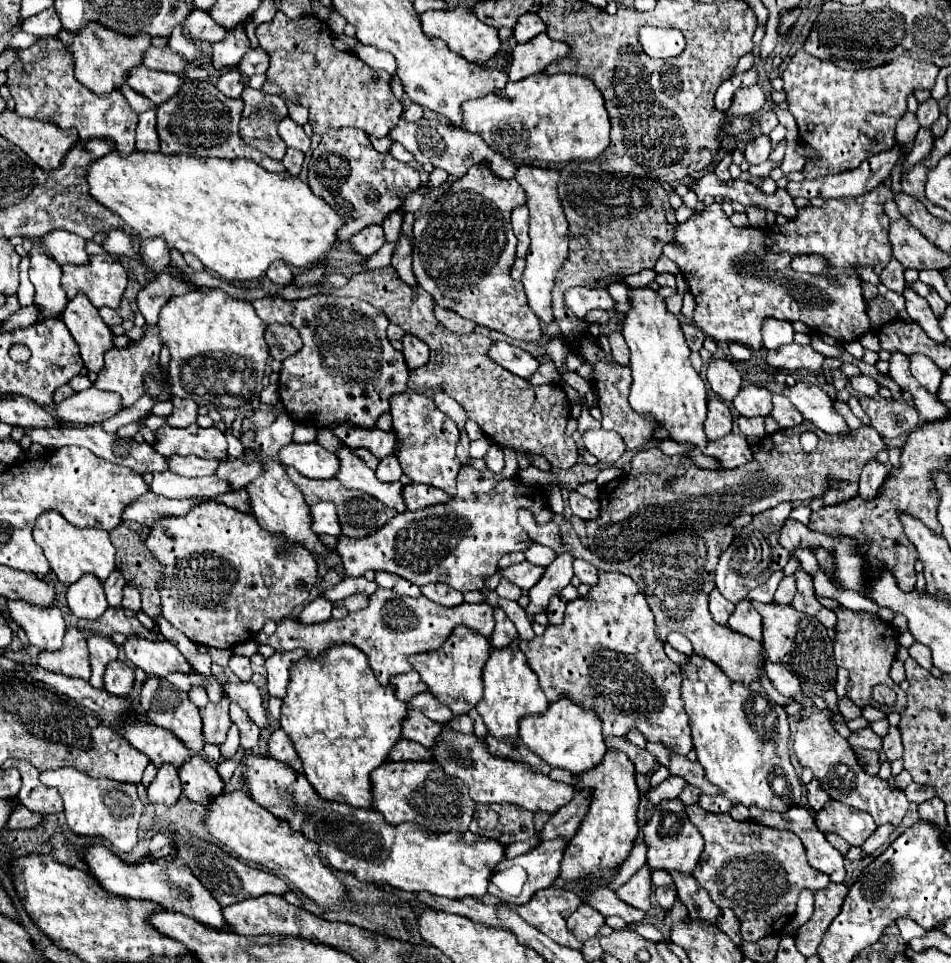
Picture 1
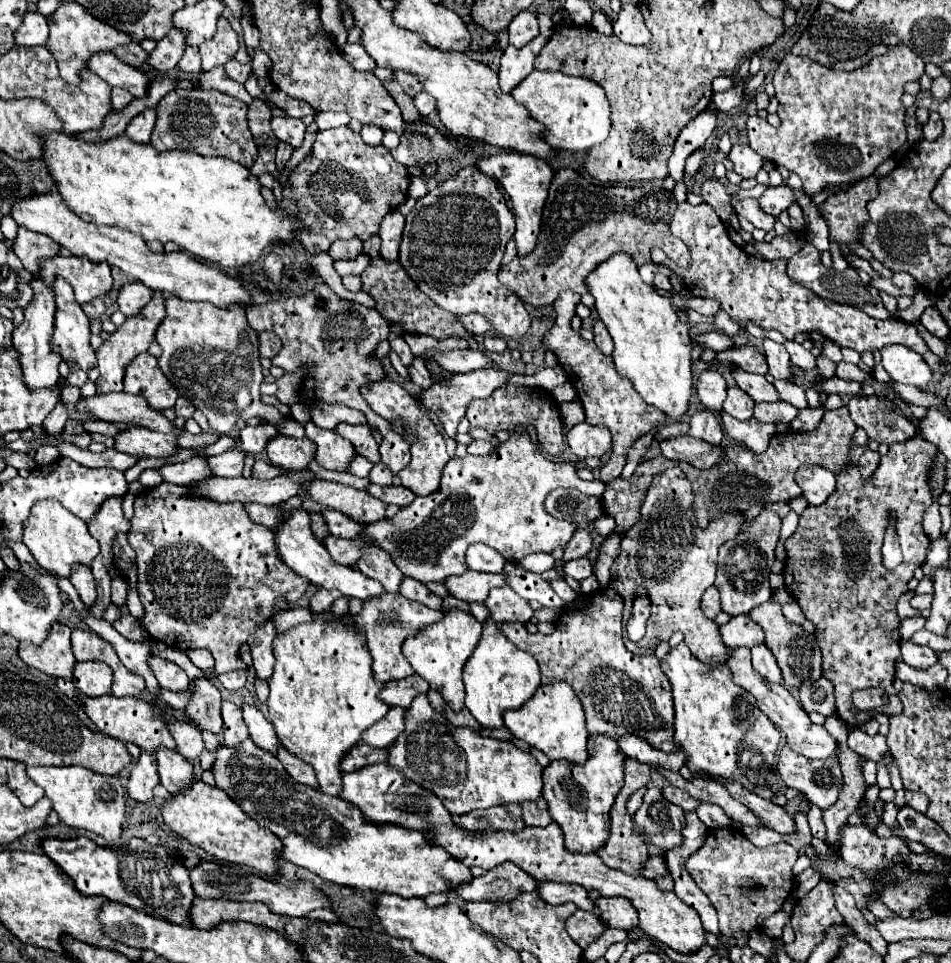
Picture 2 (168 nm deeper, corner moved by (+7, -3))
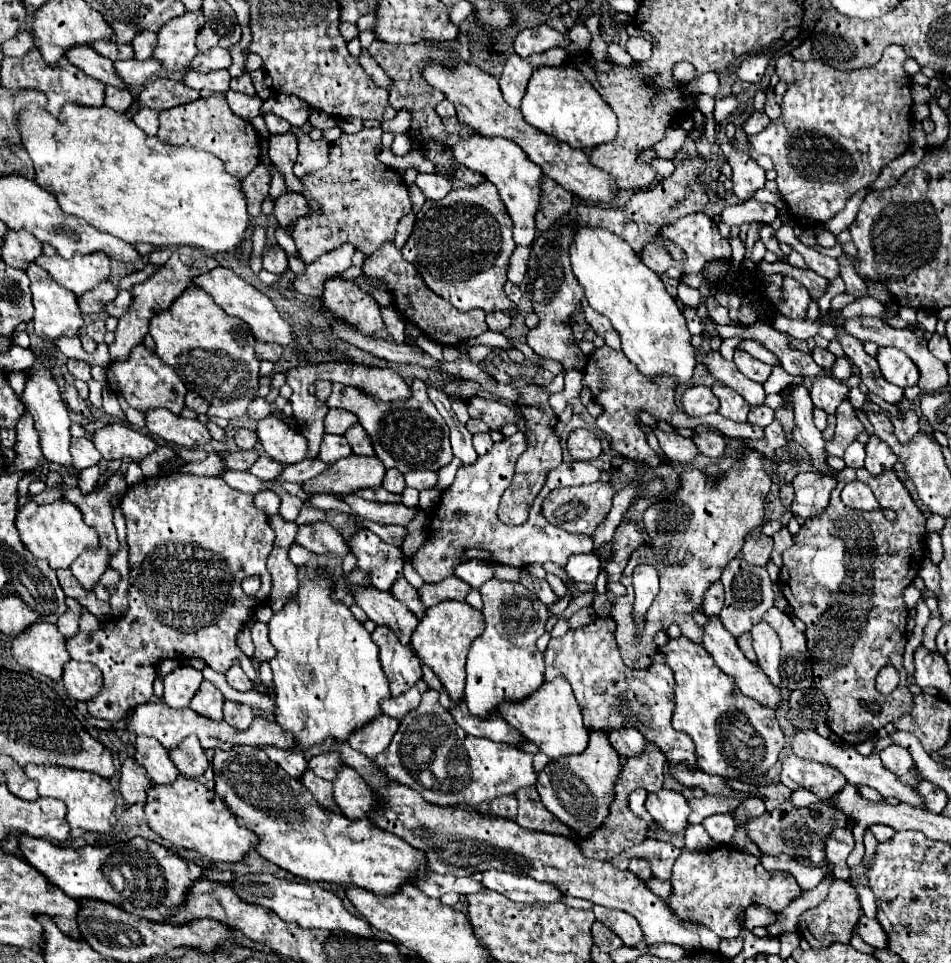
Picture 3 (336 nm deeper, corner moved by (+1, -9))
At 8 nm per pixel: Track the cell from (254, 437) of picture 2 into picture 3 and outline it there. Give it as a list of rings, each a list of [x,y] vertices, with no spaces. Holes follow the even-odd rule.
[[[237,430],[235,442],[237,442],[237,446],[239,446],[241,450],[253,450],[253,448],[257,446],[259,438],[257,438],[255,432],[249,432],[249,430]]]

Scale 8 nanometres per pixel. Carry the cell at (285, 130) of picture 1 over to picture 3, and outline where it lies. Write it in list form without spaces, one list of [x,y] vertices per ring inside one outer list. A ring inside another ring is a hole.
[[[273,114],[265,116],[265,122],[267,122],[267,128],[269,128],[271,134],[285,134],[285,132],[291,130],[291,124],[287,120],[283,120],[279,116],[273,116]]]

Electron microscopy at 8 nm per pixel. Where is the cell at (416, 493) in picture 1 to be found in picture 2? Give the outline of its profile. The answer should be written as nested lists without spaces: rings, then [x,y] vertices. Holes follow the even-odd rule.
[[[369,484],[367,492],[387,504],[397,504],[397,506],[407,506],[409,502],[413,502],[413,492],[403,488],[403,486],[375,486]]]

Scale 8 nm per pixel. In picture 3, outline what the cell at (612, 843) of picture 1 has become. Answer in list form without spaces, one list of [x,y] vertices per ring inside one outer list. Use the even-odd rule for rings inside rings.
[[[591,732],[589,748],[581,756],[563,756],[561,760],[551,760],[537,778],[537,792],[543,806],[557,816],[577,838],[587,840],[609,816],[609,806],[613,804],[615,782],[623,770],[621,756],[611,746],[607,732]]]

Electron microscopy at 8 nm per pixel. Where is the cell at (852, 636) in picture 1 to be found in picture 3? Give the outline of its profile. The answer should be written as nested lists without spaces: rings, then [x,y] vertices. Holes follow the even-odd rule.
[[[845,468],[837,474],[837,486],[831,492],[831,502],[821,516],[805,520],[799,534],[793,536],[793,546],[783,552],[783,568],[779,574],[779,588],[793,608],[793,614],[807,624],[805,636],[807,646],[813,656],[813,674],[815,686],[827,696],[829,728],[849,744],[859,744],[871,738],[887,722],[893,722],[913,708],[913,694],[907,690],[907,676],[903,670],[903,648],[907,642],[907,604],[903,600],[903,590],[915,580],[925,560],[925,514],[917,508],[905,484],[899,480],[895,470],[887,470],[879,476],[869,474],[865,468]],[[851,480],[867,482],[873,490],[881,508],[891,508],[897,512],[897,520],[885,520],[883,512],[855,512],[847,510],[839,498],[843,486]],[[887,664],[893,664],[899,672],[899,686],[889,694],[881,696],[875,690],[875,678],[879,670]],[[871,704],[879,704],[879,712],[871,712]]]

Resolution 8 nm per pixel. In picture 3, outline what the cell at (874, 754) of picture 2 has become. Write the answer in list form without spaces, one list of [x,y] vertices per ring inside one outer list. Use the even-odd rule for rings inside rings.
[[[891,744],[891,746],[885,748],[885,750],[881,750],[879,758],[881,758],[883,766],[885,766],[887,770],[891,770],[893,774],[897,774],[899,778],[907,776],[909,768],[911,768],[911,764],[913,764],[911,754],[909,754],[905,748],[895,746],[895,744]]]

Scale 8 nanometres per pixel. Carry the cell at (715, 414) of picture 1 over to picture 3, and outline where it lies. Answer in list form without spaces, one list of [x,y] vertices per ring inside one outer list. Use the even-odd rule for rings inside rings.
[[[695,430],[693,442],[699,446],[699,452],[709,458],[719,458],[725,454],[725,438],[715,430]]]

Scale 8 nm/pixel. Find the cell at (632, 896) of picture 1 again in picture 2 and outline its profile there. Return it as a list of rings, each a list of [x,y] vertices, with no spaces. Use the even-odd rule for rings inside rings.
[[[597,898],[595,906],[601,912],[601,920],[609,928],[619,928],[625,932],[637,928],[637,910],[631,902],[627,902],[627,898]]]

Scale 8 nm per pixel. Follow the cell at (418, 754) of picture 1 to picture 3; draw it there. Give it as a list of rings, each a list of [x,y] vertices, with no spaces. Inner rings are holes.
[[[327,752],[327,754],[317,754],[317,756],[311,756],[307,766],[321,778],[325,780],[335,780],[339,770],[345,766],[343,760],[341,760],[341,754],[337,752]]]

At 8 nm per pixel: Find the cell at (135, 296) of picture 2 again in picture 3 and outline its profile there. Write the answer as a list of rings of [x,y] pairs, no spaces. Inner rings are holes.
[[[121,290],[121,292],[119,292],[119,296],[117,296],[111,304],[107,304],[107,306],[105,306],[105,310],[107,310],[107,314],[111,314],[111,316],[115,316],[115,318],[121,318],[125,312],[129,312],[131,302],[133,302],[131,292]]]

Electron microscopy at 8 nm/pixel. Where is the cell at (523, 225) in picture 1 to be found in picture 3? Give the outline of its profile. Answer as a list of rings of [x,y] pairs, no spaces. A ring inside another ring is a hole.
[[[517,246],[513,256],[511,256],[511,262],[509,262],[509,268],[507,268],[507,278],[509,282],[513,284],[521,284],[525,280],[525,274],[527,274],[527,260],[529,260],[529,254],[531,254],[531,248],[523,248],[523,246]]]

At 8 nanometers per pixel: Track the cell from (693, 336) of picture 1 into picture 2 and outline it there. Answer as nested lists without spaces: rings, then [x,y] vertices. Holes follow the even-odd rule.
[[[715,330],[693,338],[693,346],[697,346],[697,344],[703,344],[705,348],[715,350],[715,352],[723,352],[723,350],[729,350],[731,346],[735,346],[731,336],[727,336],[725,332],[715,332]]]

